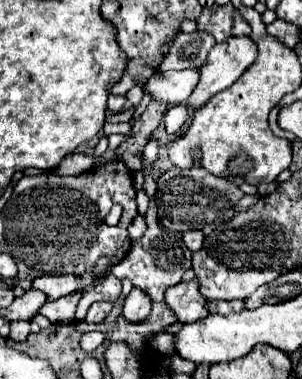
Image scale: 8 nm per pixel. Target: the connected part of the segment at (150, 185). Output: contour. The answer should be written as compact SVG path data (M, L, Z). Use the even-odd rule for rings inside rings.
M144 163L144 191L150 197L150 207L146 213L148 229L144 237L132 241L132 247L128 255L112 267L112 275L118 279L130 279L134 287L140 287L144 293L150 295L152 301L164 301L164 293L168 287L182 281L182 275L186 269L190 269L190 249L184 245L182 235L168 231L166 227L160 227L156 219L156 205L154 205L154 193L156 193L156 181L152 177L152 163Z

